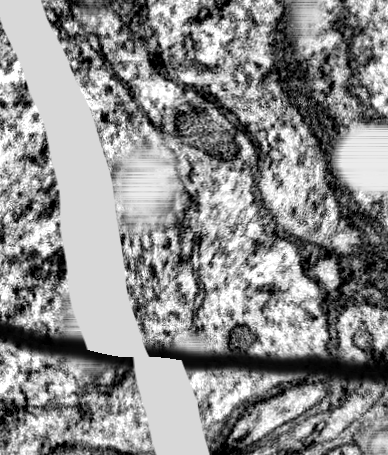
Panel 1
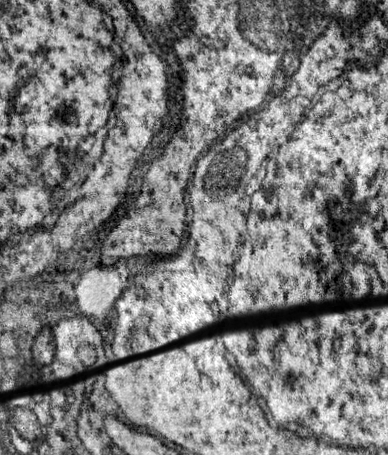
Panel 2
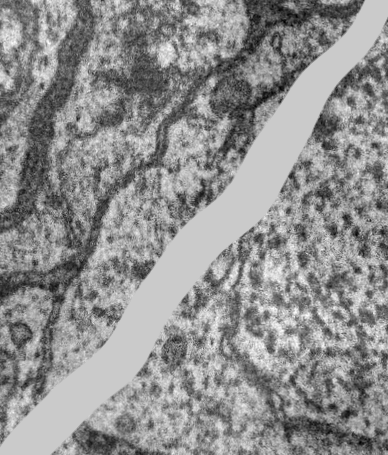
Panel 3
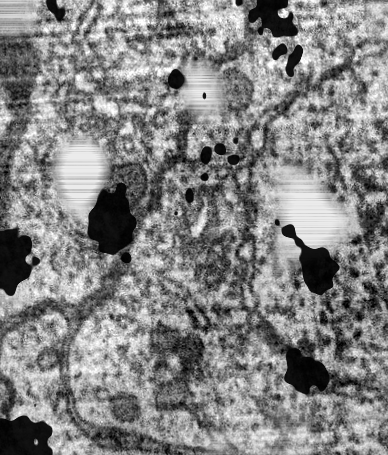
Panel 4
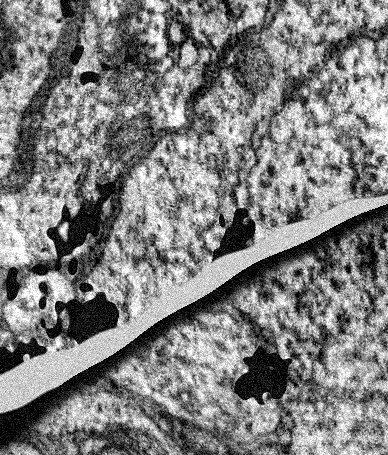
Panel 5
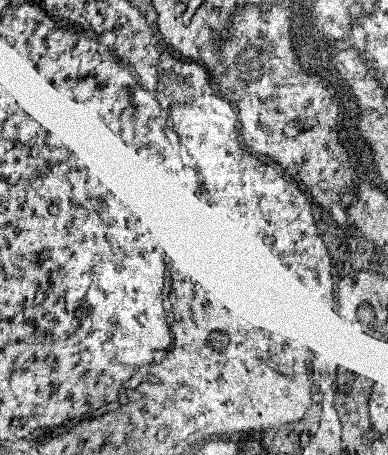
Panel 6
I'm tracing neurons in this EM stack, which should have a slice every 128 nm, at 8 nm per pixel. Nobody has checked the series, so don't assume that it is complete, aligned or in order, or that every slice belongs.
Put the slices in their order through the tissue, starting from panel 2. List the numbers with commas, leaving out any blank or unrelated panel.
2, 1, 6, 3, 5, 4

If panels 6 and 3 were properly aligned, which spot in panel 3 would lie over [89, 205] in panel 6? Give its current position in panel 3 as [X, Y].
[310, 223]

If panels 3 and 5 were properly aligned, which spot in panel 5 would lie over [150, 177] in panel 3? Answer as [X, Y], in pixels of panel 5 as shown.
[170, 155]

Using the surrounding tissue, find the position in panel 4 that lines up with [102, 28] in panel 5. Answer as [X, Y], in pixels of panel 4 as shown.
[78, 69]

